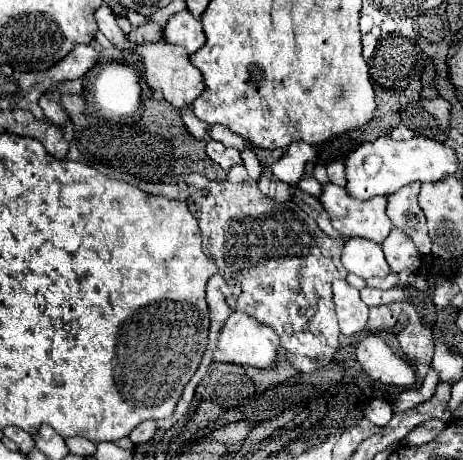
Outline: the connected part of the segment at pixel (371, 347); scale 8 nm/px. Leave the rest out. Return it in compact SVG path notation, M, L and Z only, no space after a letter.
M368 335L356 347L356 357L368 377L384 385L412 387L416 383L414 367L400 355L396 355L380 337Z

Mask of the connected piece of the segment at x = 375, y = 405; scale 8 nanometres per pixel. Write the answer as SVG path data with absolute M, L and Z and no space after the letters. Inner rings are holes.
M376 399L370 401L364 415L368 417L368 421L376 427L386 427L386 423L392 419L392 407L390 403L386 403L384 399Z

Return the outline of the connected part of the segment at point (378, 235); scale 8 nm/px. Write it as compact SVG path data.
M324 185L322 189L322 197L320 197L324 209L328 211L330 219L332 219L332 225L346 237L366 237L370 241L376 241L376 243L382 243L390 229L392 229L392 223L390 223L390 217L386 215L386 203L388 203L388 197L386 195L380 195L380 197L374 197L374 199L366 199L366 201L358 201L354 199L352 195L348 195L346 189L338 187L338 185Z

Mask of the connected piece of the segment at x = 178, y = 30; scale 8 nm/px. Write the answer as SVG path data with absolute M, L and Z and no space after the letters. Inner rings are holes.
M180 11L166 23L164 41L174 43L174 45L182 45L192 55L200 47L204 47L202 23L196 21L188 11Z

